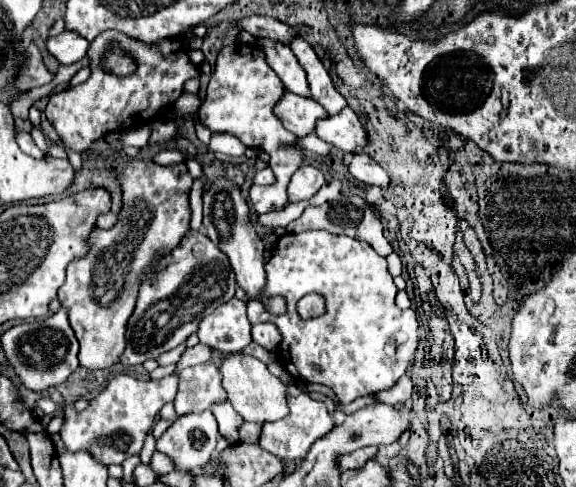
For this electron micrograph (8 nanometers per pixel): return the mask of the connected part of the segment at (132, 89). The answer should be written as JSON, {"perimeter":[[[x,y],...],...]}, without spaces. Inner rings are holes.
{"perimeter":[[[116,29],[102,31],[90,43],[88,61],[90,61],[90,77],[76,87],[68,87],[64,91],[52,93],[48,107],[44,111],[48,121],[60,135],[62,145],[74,153],[82,153],[84,149],[88,149],[92,145],[92,141],[102,139],[108,133],[138,129],[142,125],[148,125],[148,123],[164,117],[170,111],[170,107],[174,105],[174,101],[184,93],[184,83],[192,77],[200,77],[200,69],[198,69],[198,65],[194,65],[190,61],[188,47],[182,37],[180,39],[178,37],[162,39],[162,43],[148,45],[148,43],[128,37]],[[110,39],[116,39],[138,61],[138,69],[132,75],[132,79],[116,79],[114,75],[108,75],[100,69],[100,59],[102,59],[104,47]],[[76,103],[80,105],[80,139],[74,131]]]}

